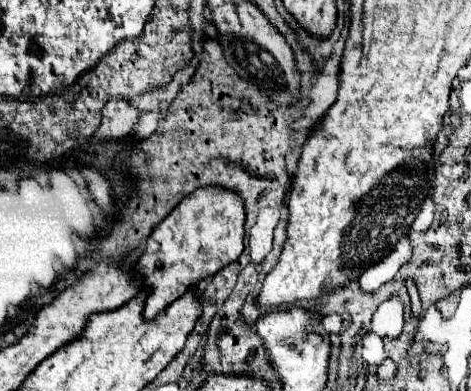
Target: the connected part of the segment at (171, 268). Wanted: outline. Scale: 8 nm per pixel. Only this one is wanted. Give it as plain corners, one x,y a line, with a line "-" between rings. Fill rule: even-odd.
204,186
186,196
148,236
148,250
140,256
136,270
150,288
144,316
154,318
164,306
172,304
208,274
238,260
244,250
244,200
236,190
222,186

